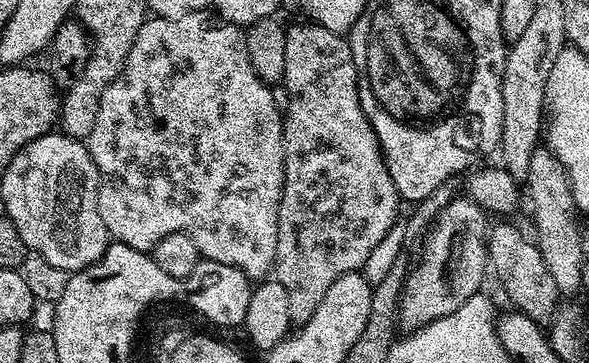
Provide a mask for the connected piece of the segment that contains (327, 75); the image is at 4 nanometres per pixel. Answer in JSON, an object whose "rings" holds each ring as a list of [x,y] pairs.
{"rings":[[[314,22],[290,25],[285,34],[285,74],[282,85],[288,92],[283,116],[283,193],[277,210],[277,250],[273,278],[285,286],[292,325],[302,326],[313,318],[329,286],[346,272],[364,267],[377,244],[400,219],[399,192],[389,178],[387,163],[377,134],[361,106],[356,53],[346,35],[325,30]]]}

